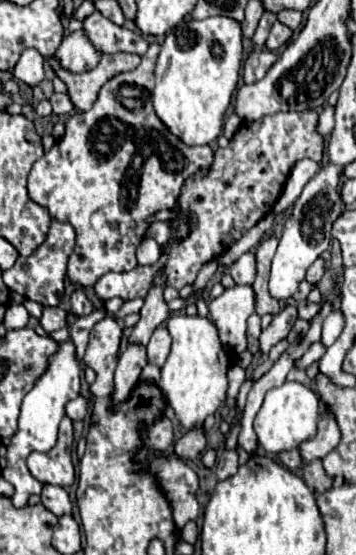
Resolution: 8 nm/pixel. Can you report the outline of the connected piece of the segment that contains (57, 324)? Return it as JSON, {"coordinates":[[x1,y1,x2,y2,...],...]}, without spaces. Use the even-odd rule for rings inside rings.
{"coordinates":[[45,307,43,309,43,317,39,321,41,321,41,327,47,333,53,333,53,331,57,331,57,329,67,325,65,317,67,317,67,313,63,309,59,309,59,307]]}

